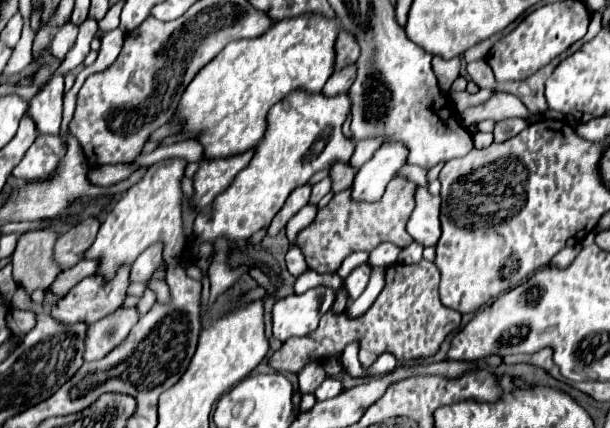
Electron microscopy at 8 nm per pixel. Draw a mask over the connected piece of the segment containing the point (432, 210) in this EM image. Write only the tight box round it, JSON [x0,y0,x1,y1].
[408,186,440,246]

